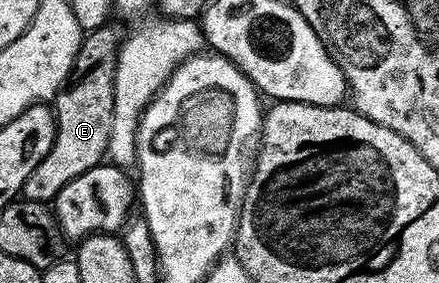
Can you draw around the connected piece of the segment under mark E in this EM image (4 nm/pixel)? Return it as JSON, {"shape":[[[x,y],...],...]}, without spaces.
{"shape":[[[104,25],[96,31],[86,32],[83,44],[71,67],[65,86],[53,100],[55,112],[55,140],[53,149],[29,173],[21,192],[24,200],[47,203],[74,178],[80,177],[89,169],[104,162],[109,145],[109,133],[113,133],[113,89],[117,73],[119,45],[123,42],[124,32],[112,25]]]}

